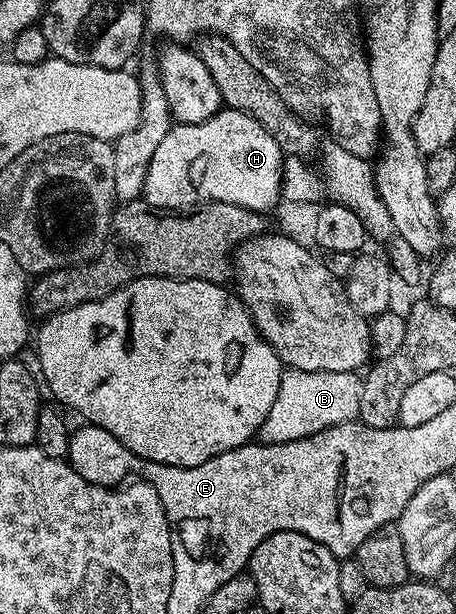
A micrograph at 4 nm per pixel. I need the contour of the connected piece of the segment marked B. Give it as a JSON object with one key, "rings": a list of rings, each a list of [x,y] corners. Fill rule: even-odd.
{"rings":[[[296,368],[284,371],[281,386],[277,386],[277,399],[265,422],[261,422],[258,439],[264,444],[293,442],[329,426],[352,423],[359,414],[362,385],[359,372],[302,372]]]}

